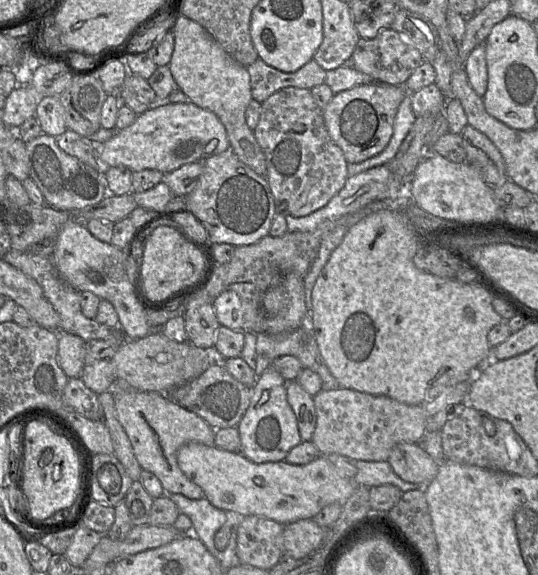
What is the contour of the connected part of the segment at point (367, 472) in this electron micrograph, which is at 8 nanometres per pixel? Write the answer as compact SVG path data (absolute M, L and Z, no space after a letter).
M356 461L357 473L353 478L356 486L374 487L392 484L402 492L418 489L419 484L402 480L392 469L388 461Z

